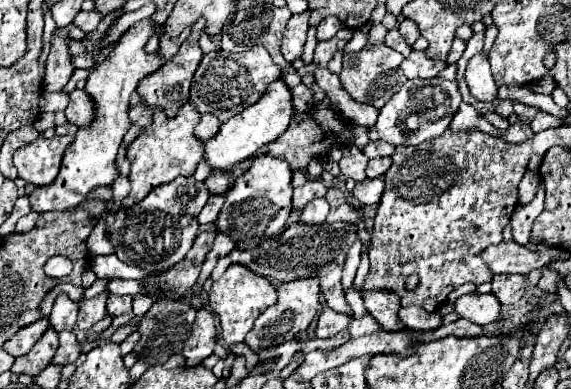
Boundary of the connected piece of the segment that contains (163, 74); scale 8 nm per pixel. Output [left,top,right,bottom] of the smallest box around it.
[137,19,205,117]

